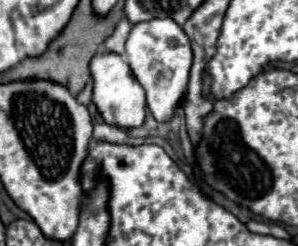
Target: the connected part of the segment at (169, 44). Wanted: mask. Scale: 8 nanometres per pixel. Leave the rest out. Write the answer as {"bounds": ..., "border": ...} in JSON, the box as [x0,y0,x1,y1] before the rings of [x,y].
{"bounds":[125,19,193,123],"border":[[[153,19],[147,23],[137,23],[129,33],[125,53],[135,77],[147,93],[147,107],[151,109],[153,117],[159,123],[171,121],[187,93],[189,69],[193,61],[191,43],[185,31],[173,19]]]}

